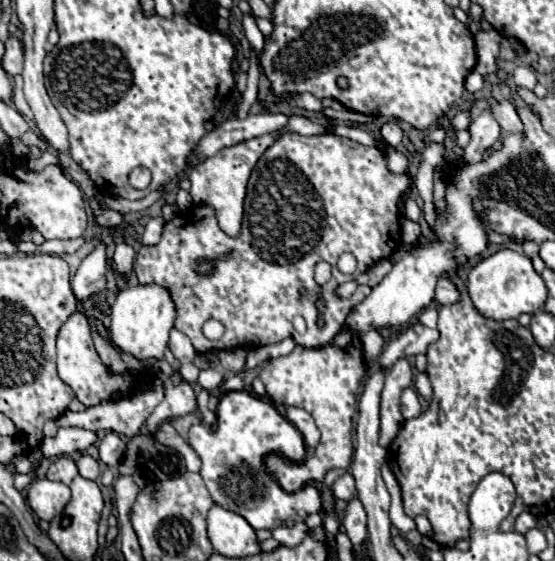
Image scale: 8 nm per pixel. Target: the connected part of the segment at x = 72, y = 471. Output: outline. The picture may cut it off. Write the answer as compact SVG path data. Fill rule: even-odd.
M60 456L60 458L56 458L56 460L48 466L46 478L48 478L48 480L58 480L58 482L64 482L64 484L70 484L76 474L78 474L76 460L74 460L72 456Z

